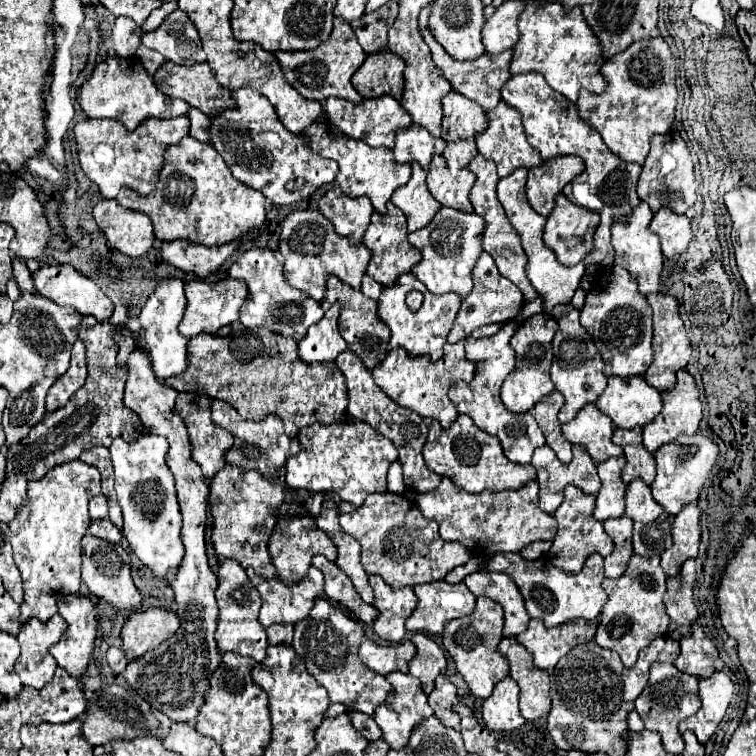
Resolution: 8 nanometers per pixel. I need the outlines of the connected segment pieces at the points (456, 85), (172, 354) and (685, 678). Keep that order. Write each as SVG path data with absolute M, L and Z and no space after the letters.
M431 4L427 8L421 10L419 14L419 30L423 34L423 40L427 42L427 46L431 48L431 54L433 54L433 62L435 66L443 72L443 76L451 82L453 90L467 96L469 100L477 102L485 112L491 112L499 102L501 102L501 88L503 84L511 78L511 72L509 72L509 64L511 64L511 56L513 56L513 50L505 50L505 52L499 52L499 54L483 54L481 58L473 60L473 62L457 62L453 60L445 50L443 46L439 46L439 42L435 42L435 38L431 36L429 28L427 28L427 16L431 14Z
M169 278L163 280L157 290L149 296L149 300L145 302L141 314L139 314L139 322L141 322L141 336L143 340L149 344L149 356L151 356L151 368L155 370L155 376L163 382L169 376L181 374L181 370L189 364L187 360L187 342L189 338L181 336L179 332L179 324L183 320L187 308L187 298L183 292L183 282L177 278Z
M653 664L649 684L641 692L641 696L635 700L635 710L641 716L645 728L653 730L653 732L659 732L663 746L671 754L681 754L683 752L683 738L681 738L677 726L687 716L697 714L699 706L701 706L701 700L697 696L697 678L679 672L673 664Z

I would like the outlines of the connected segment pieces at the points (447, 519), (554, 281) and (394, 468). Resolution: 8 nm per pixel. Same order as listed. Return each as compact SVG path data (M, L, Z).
M443 478L439 488L429 494L417 494L417 506L425 518L439 524L441 538L461 542L471 554L519 552L535 540L553 540L557 522L551 514L539 508L539 484L529 482L519 490L467 494L459 490L449 478Z
M519 168L513 174L509 174L507 178L501 178L497 184L497 198L501 202L501 206L505 208L507 218L511 220L513 228L517 230L519 238L521 238L521 246L527 254L527 278L531 280L531 284L535 286L535 290L545 298L545 312L551 312L555 304L567 304L571 302L575 290L579 288L579 280L585 272L585 264L579 262L577 266L563 266L555 260L555 254L545 246L543 242L543 228L545 228L545 220L543 216L539 216L527 202L525 198L525 180L527 180L527 170Z
M393 462L389 468L389 476L387 476L387 490L393 494L403 494L405 484L403 484L403 474L401 474L401 464Z

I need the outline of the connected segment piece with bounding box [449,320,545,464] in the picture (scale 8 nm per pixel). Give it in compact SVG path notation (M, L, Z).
M511 320L497 334L493 334L489 338L479 338L479 340L471 338L465 342L467 358L477 364L475 378L471 382L459 382L453 388L449 388L449 400L457 406L459 414L471 416L477 428L481 428L483 432L487 432L491 436L497 436L501 440L505 456L511 462L529 464L533 450L539 446L545 446L545 436L541 434L535 418L529 412L515 414L515 412L507 410L499 398L499 390L501 390L503 380L515 368L515 352L511 348L509 340L517 332L517 328L519 328L519 322Z

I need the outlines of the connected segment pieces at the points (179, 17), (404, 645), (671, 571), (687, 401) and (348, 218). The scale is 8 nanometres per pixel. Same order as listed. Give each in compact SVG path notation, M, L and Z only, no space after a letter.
M175 10L157 30L143 34L141 42L147 48L163 54L167 62L175 62L179 66L189 68L205 62L197 28L183 10Z
M363 638L359 646L359 658L363 664L367 664L373 672L387 676L391 672L407 672L409 660L415 656L417 648L409 642L397 642L397 644L375 644L369 638Z
M689 504L673 518L673 524L671 524L673 546L661 554L661 568L667 576L679 574L681 564L687 558L697 558L699 538L701 538L699 514L701 514L699 506Z
M679 370L677 372L677 382L675 388L669 392L661 392L663 398L663 410L661 414L643 428L643 446L655 454L655 450L663 444L673 442L677 436L681 434L695 434L699 430L699 422L701 422L701 414L703 414L703 406L699 400L699 390L695 386L695 380L691 378L691 374L687 370Z
M333 186L323 198L319 200L319 212L331 220L335 232L351 240L351 244L363 244L363 234L369 226L373 204L367 196L349 198L337 186Z

